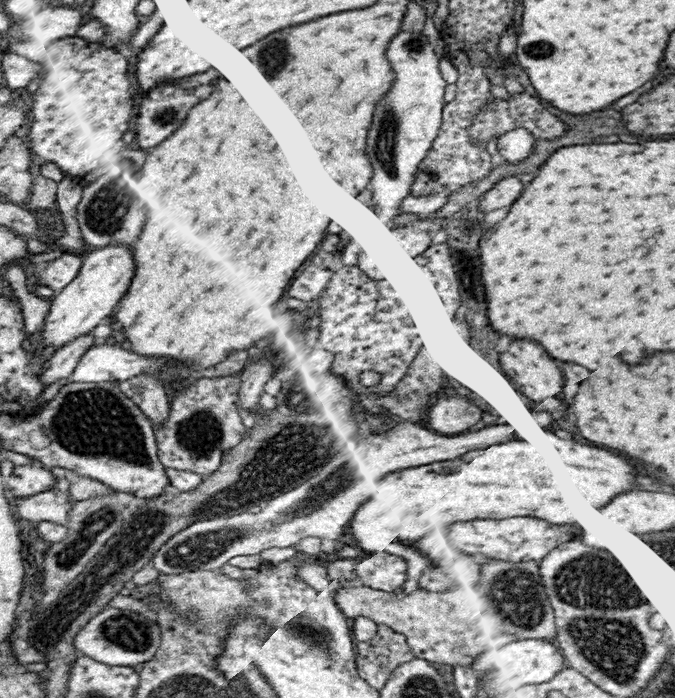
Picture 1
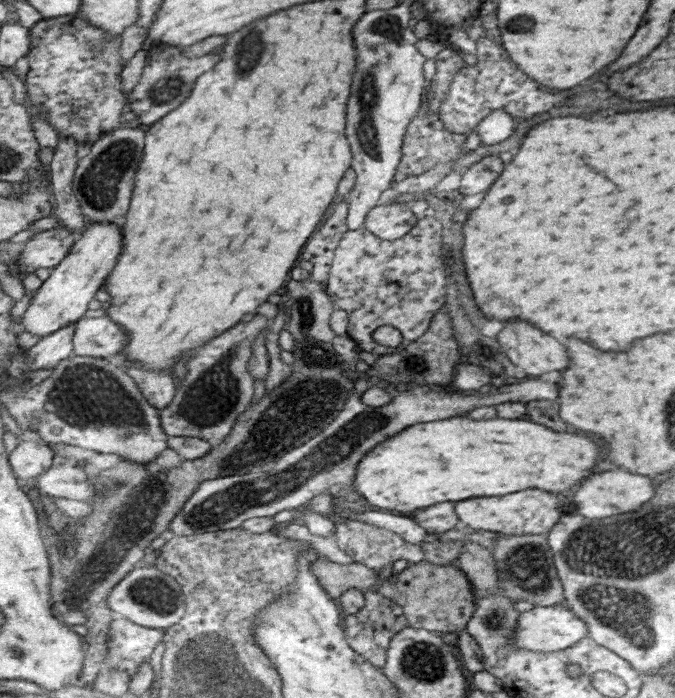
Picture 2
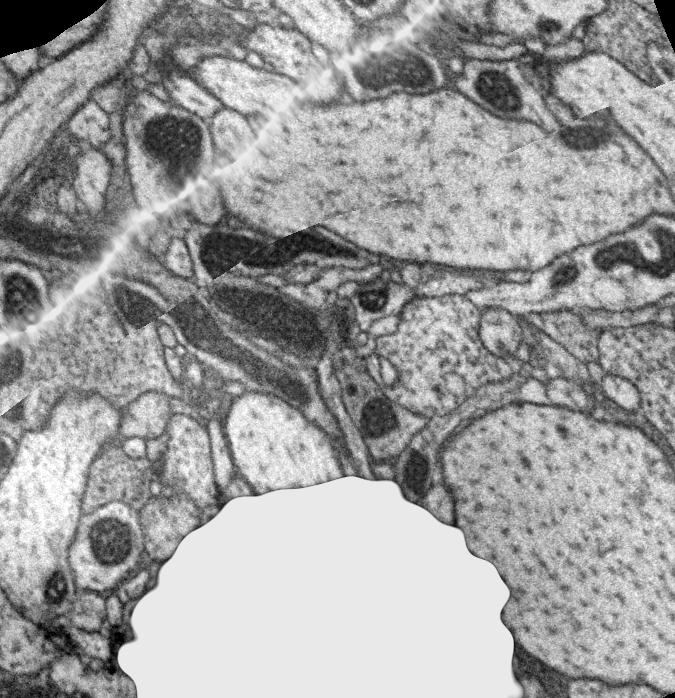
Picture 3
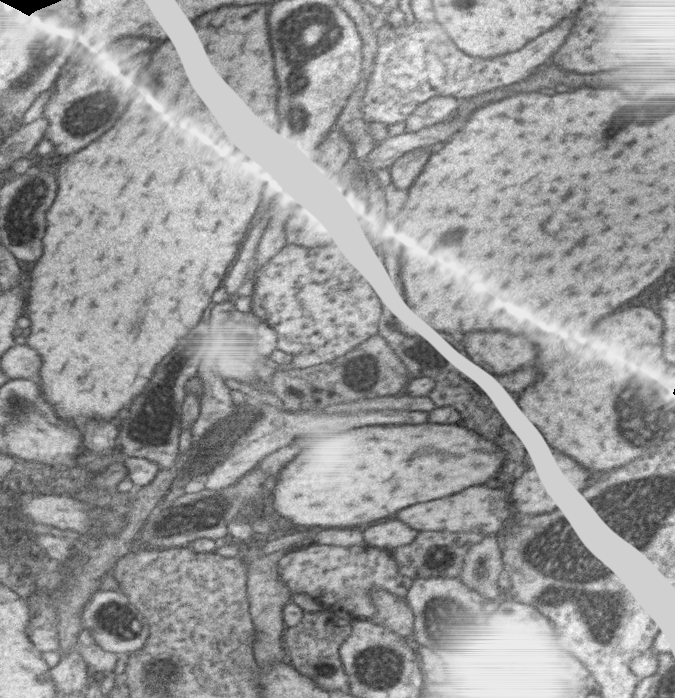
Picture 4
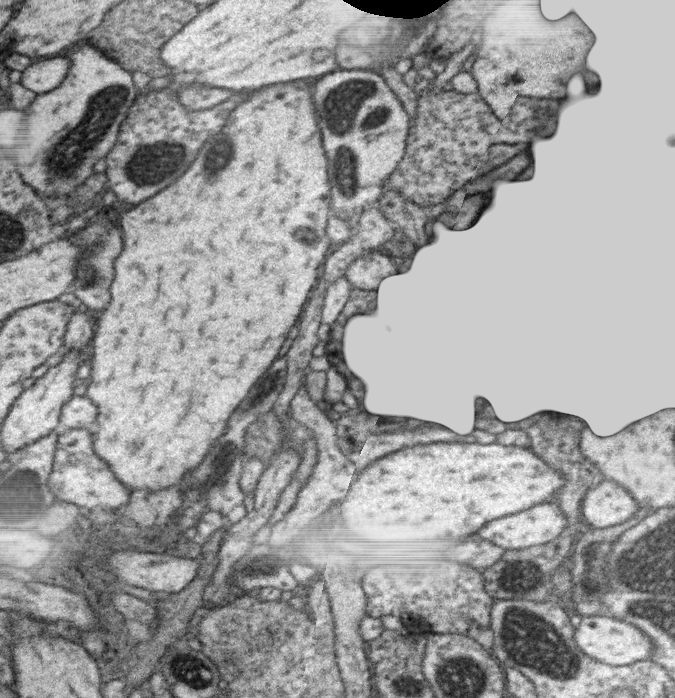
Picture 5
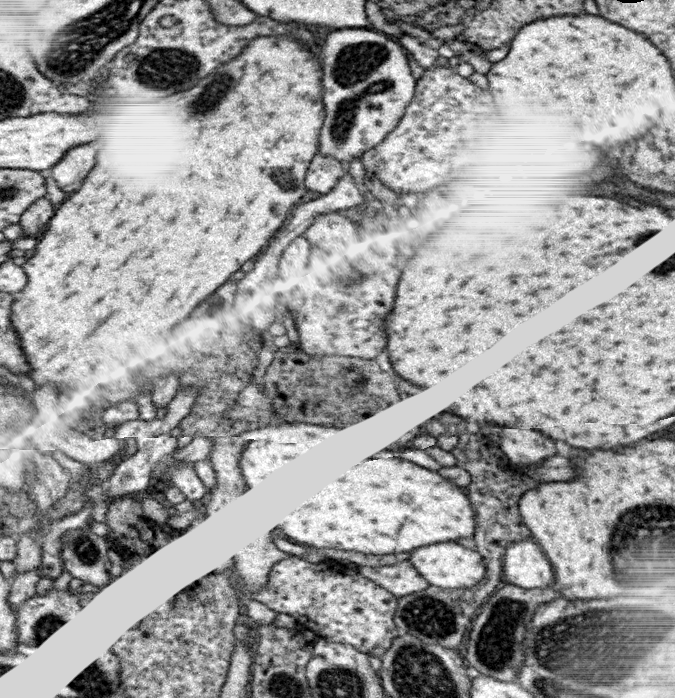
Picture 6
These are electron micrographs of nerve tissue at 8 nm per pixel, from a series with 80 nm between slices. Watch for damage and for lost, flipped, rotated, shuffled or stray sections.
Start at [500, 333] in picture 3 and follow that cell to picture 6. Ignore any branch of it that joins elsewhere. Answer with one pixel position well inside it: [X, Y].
[336, 233]

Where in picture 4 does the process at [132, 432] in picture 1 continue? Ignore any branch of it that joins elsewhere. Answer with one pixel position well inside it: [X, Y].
[23, 423]

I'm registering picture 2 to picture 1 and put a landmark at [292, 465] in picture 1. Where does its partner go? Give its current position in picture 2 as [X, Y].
[306, 418]

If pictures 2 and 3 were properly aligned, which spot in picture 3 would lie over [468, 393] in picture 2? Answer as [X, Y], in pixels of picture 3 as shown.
[371, 474]

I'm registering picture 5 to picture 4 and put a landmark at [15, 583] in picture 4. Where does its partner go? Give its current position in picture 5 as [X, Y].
[77, 636]

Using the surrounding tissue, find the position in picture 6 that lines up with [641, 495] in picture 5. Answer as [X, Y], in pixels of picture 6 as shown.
[568, 573]

